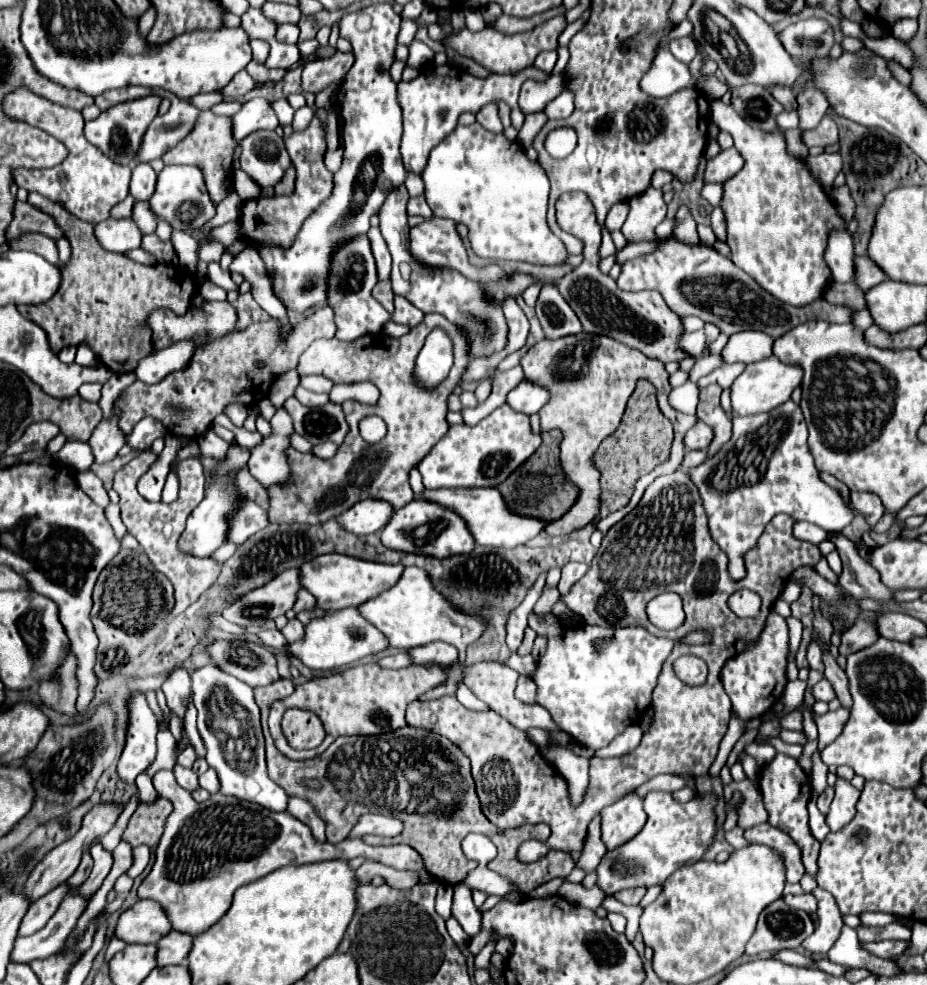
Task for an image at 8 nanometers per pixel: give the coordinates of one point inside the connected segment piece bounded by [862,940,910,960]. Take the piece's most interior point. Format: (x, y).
(887, 950)

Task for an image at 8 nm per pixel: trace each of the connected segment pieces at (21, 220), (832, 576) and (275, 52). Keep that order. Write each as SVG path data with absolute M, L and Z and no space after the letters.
M16 202L14 220L8 226L8 240L16 238L24 232L44 232L46 236L52 236L56 240L64 236L62 228L54 222L52 216L48 216L46 212L34 208L28 202Z
M822 556L820 562L815 565L815 569L822 577L830 582L836 583L838 581L838 576L829 567L825 556Z
M270 42L270 56L264 62L266 68L290 68L292 64L296 64L300 60L300 52L296 46L286 46L286 44L278 44L278 42Z

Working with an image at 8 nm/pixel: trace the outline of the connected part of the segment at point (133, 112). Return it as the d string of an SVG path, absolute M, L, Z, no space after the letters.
M148 96L148 98L128 102L128 104L118 104L116 108L108 108L96 120L86 122L84 136L90 144L100 148L102 154L108 156L110 160L114 160L116 164L124 164L124 166L134 168L136 166L136 160L134 160L136 158L136 148L140 148L144 128L148 128L148 124L158 114L158 106L160 106L160 98L158 96Z

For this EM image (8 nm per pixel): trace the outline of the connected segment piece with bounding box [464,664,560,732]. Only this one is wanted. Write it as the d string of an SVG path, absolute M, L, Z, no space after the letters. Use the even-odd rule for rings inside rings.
M474 664L472 668L466 670L466 680L464 684L482 700L486 702L494 712L498 712L502 718L506 718L512 726L520 728L520 730L528 730L532 726L548 730L548 732L560 732L560 728L554 724L554 720L550 718L546 708L540 706L524 706L522 702L518 702L514 698L514 688L516 688L516 680L518 680L518 672L512 670L510 666L502 666L502 664Z

